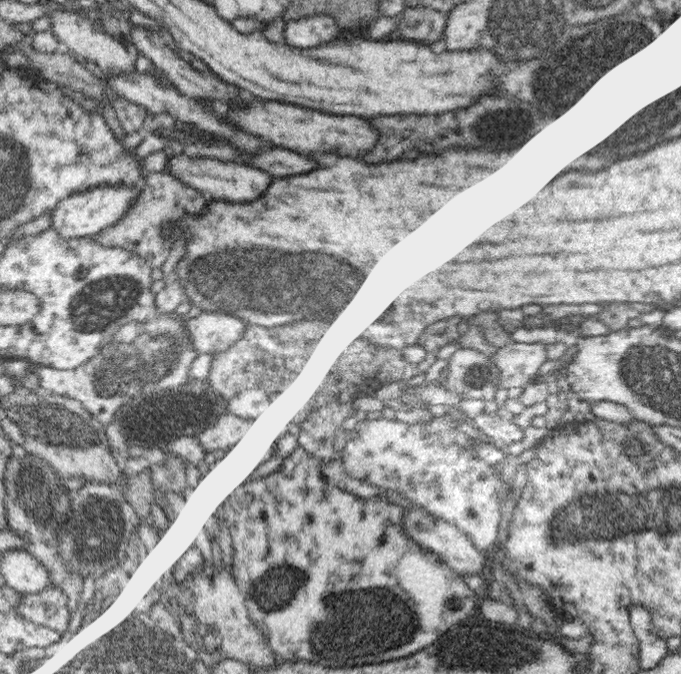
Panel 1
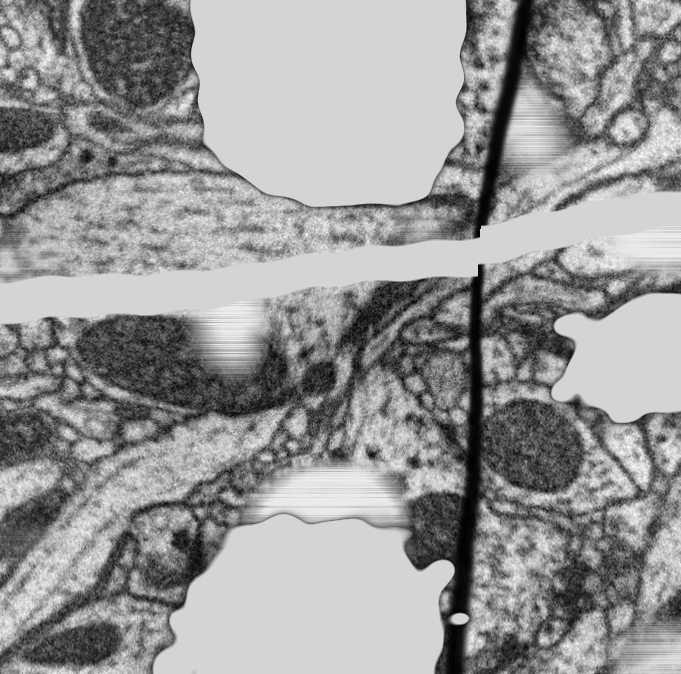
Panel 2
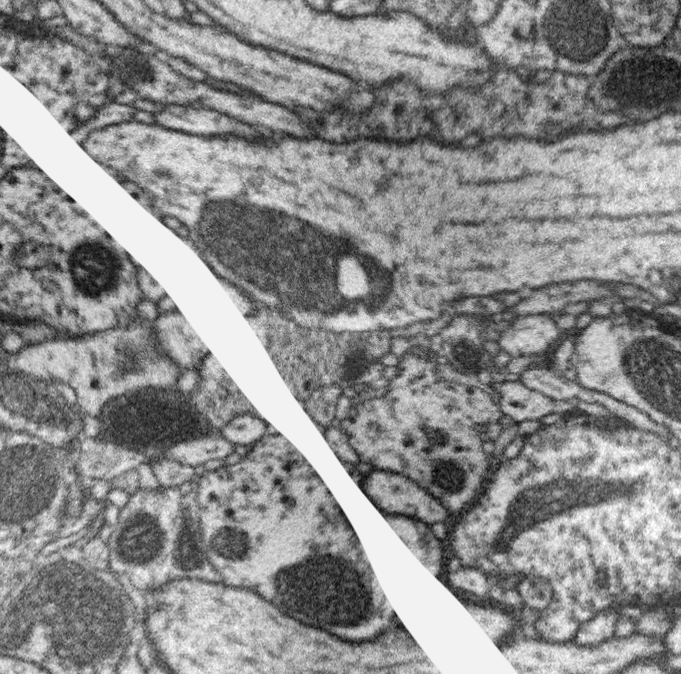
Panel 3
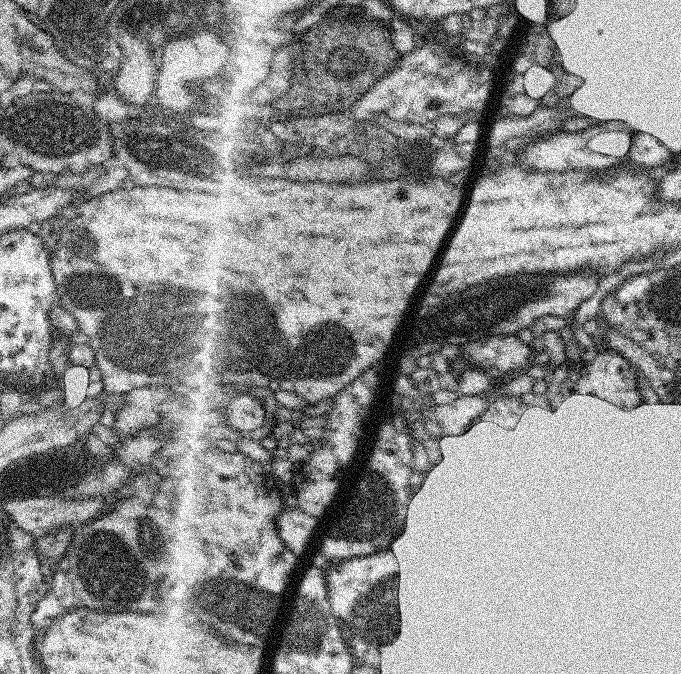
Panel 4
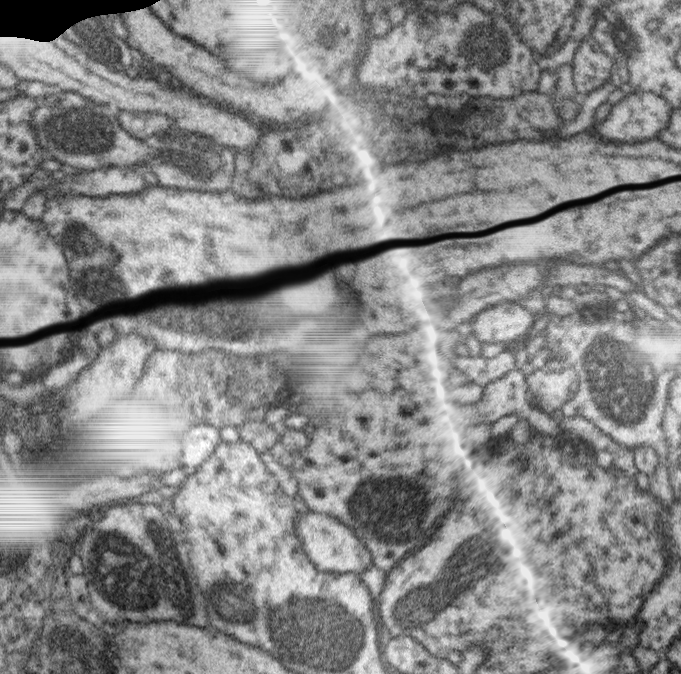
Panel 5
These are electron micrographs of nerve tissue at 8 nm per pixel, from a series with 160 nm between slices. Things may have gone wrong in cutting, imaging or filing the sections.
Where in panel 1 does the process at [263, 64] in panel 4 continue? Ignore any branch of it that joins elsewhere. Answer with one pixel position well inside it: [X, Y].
[318, 30]

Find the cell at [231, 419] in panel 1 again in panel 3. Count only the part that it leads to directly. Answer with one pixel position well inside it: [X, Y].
[193, 453]

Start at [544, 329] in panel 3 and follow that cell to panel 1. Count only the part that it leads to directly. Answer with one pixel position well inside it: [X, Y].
[519, 361]

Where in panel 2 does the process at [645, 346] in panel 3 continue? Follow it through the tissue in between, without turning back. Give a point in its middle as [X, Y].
[625, 440]

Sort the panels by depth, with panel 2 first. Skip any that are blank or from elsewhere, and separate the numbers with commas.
2, 4, 5, 3, 1

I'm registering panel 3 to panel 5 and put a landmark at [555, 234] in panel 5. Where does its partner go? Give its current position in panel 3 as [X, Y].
[601, 244]

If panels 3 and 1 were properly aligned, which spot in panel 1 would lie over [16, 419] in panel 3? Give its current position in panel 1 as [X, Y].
[5, 431]

